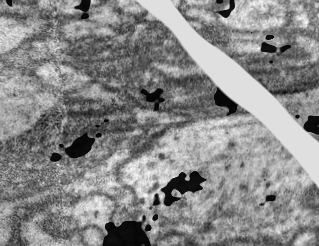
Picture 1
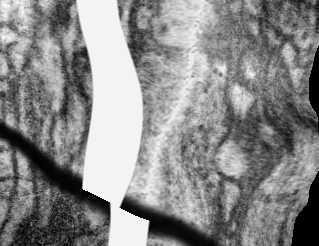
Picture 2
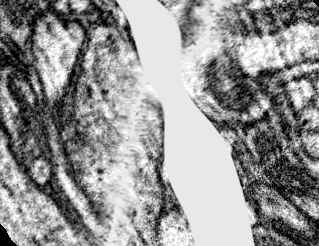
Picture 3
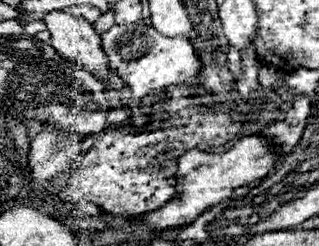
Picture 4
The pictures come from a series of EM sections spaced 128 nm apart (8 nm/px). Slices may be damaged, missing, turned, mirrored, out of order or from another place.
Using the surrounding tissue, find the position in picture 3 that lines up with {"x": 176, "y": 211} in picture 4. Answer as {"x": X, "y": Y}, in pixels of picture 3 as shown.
{"x": 68, "y": 179}

